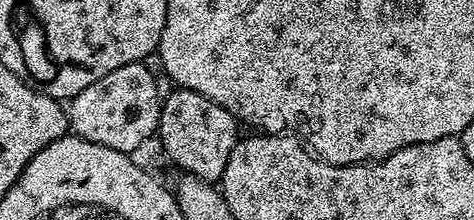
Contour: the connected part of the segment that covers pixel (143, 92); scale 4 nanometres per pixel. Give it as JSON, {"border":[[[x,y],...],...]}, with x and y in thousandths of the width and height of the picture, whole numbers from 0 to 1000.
{"border":[[[264,291],[264,309],[247,309],[230,327],[230,345],[213,345],[213,364],[188,382],[188,400],[148,450],[146,591],[156,623],[283,705],[300,645],[329,623],[342,486],[335,373],[319,341],[310,291]]]}

